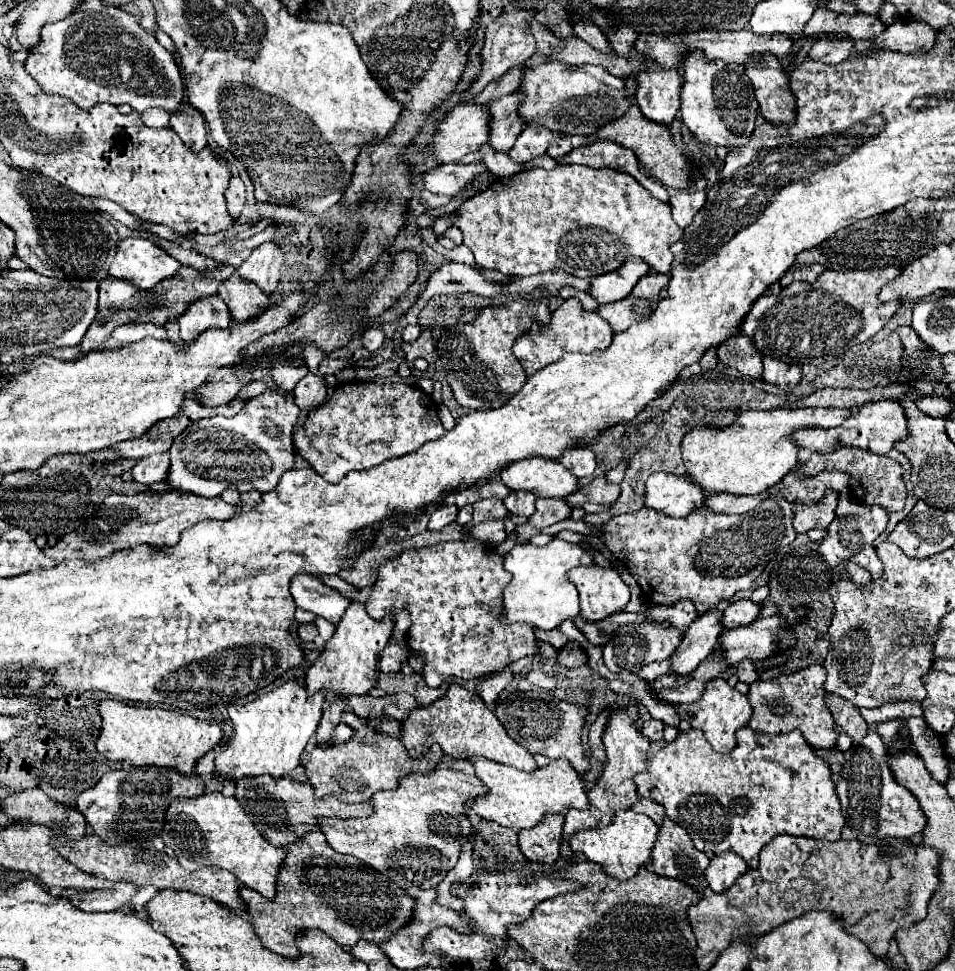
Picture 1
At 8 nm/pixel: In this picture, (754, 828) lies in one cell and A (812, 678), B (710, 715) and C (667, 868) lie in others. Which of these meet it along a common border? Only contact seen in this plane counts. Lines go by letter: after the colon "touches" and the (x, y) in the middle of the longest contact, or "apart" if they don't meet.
A: touches (782, 733)
B: touches (711, 744)
C: touches (689, 835)

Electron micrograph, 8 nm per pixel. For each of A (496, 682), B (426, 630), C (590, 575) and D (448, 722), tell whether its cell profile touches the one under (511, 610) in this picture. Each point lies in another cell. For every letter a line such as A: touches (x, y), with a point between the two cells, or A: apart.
A: apart
B: touches (502, 601)
C: touches (574, 585)
D: apart

